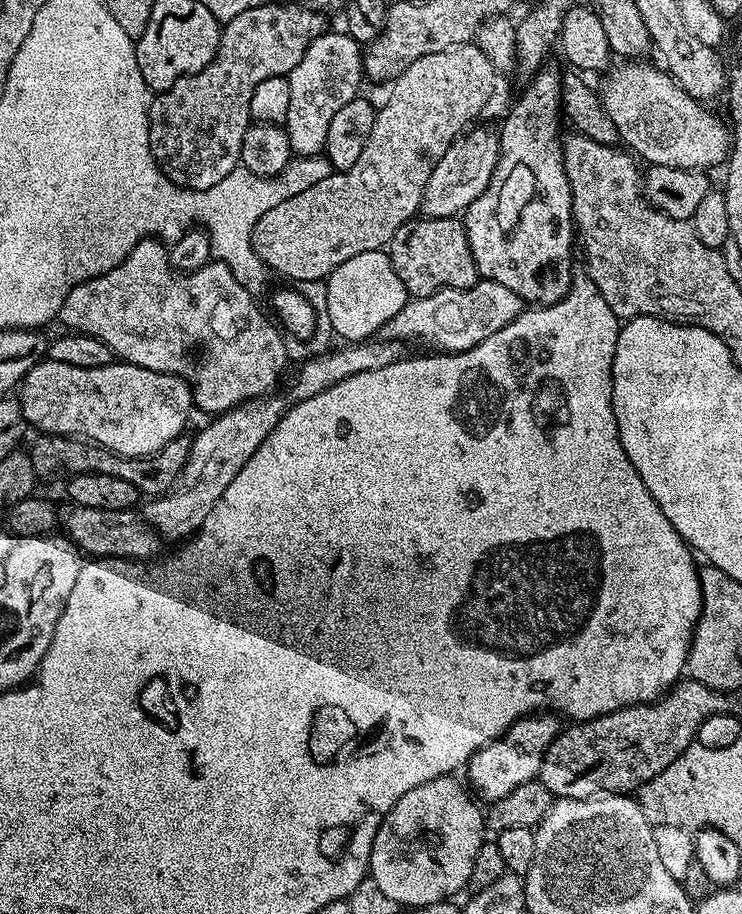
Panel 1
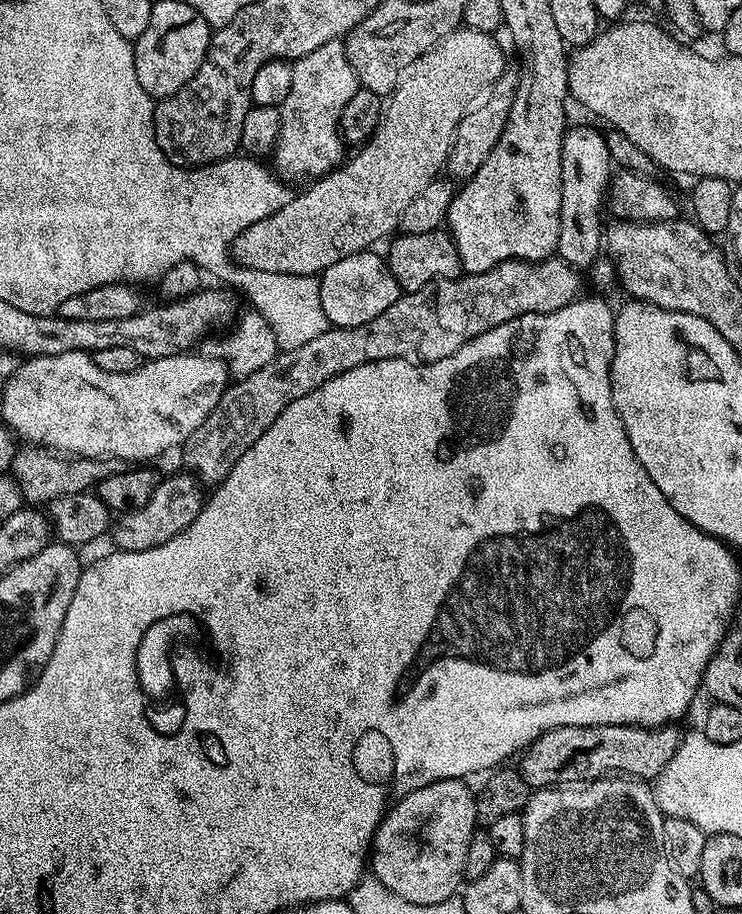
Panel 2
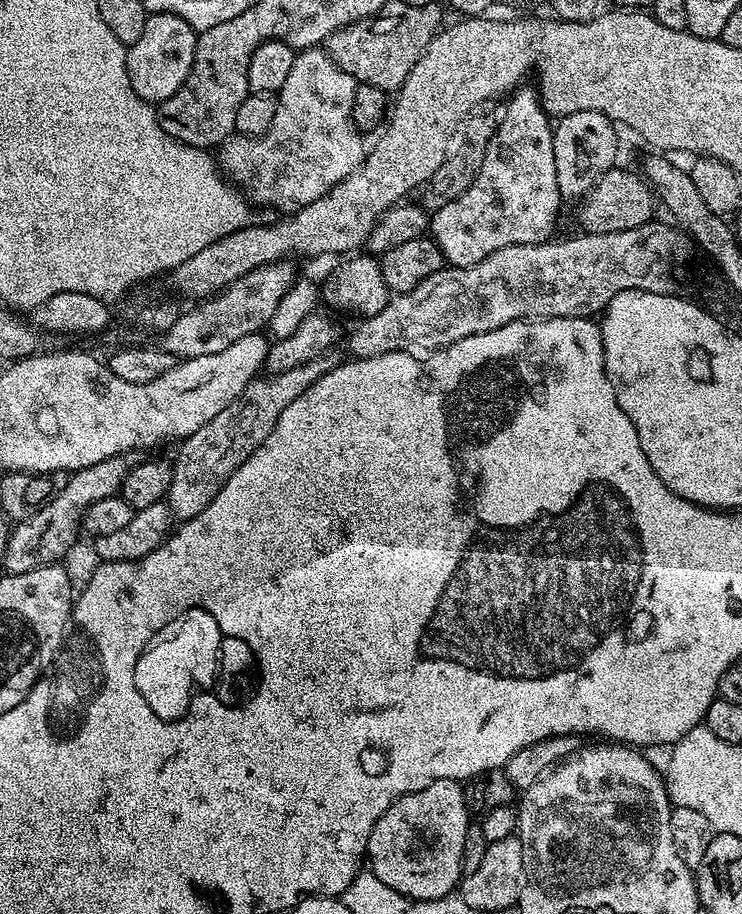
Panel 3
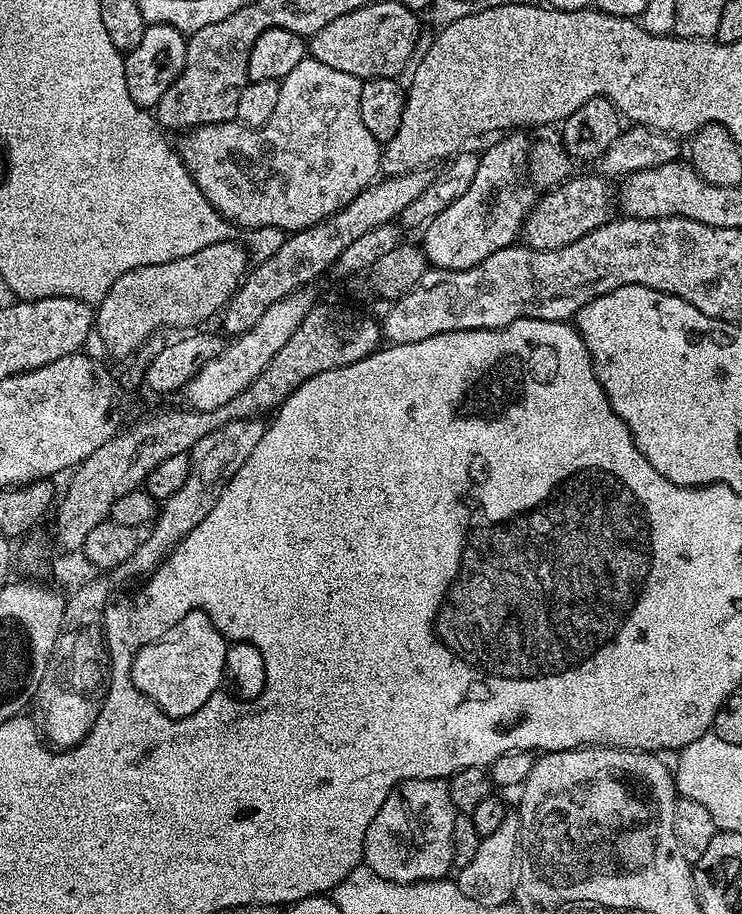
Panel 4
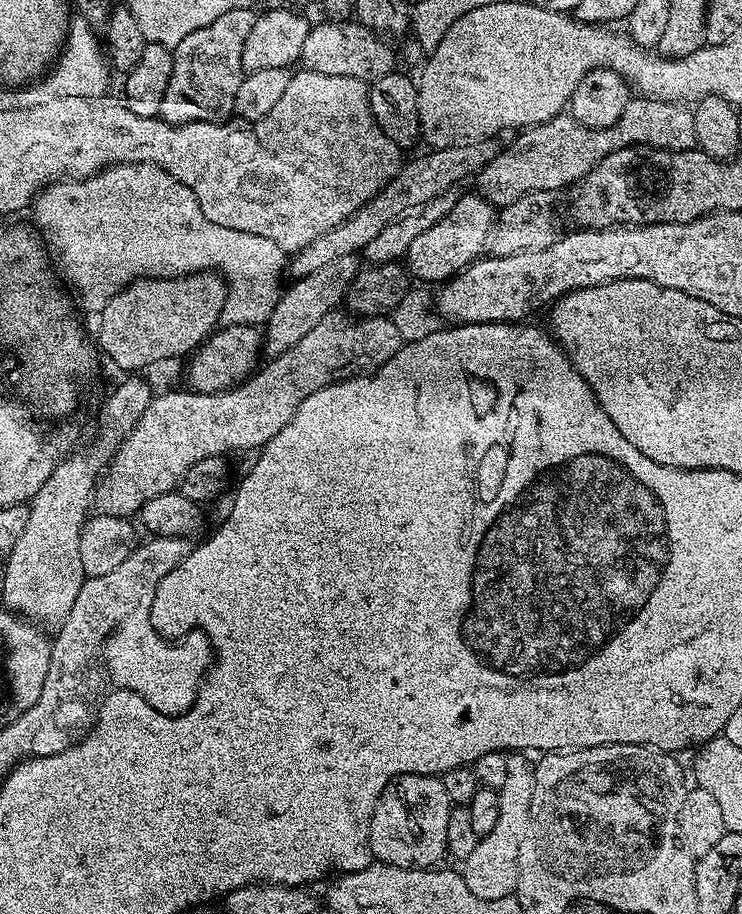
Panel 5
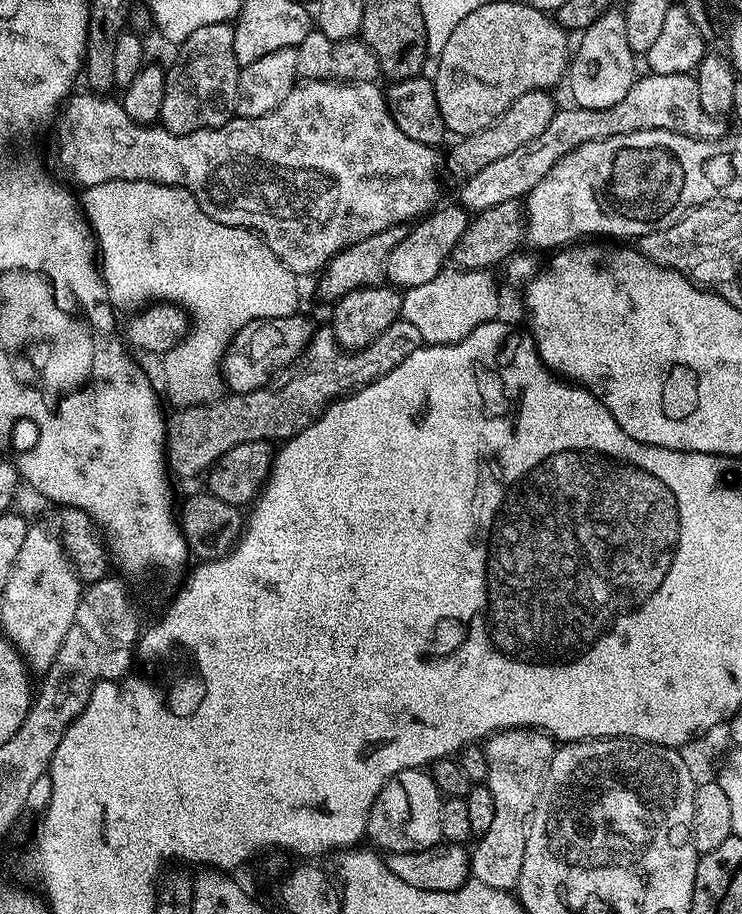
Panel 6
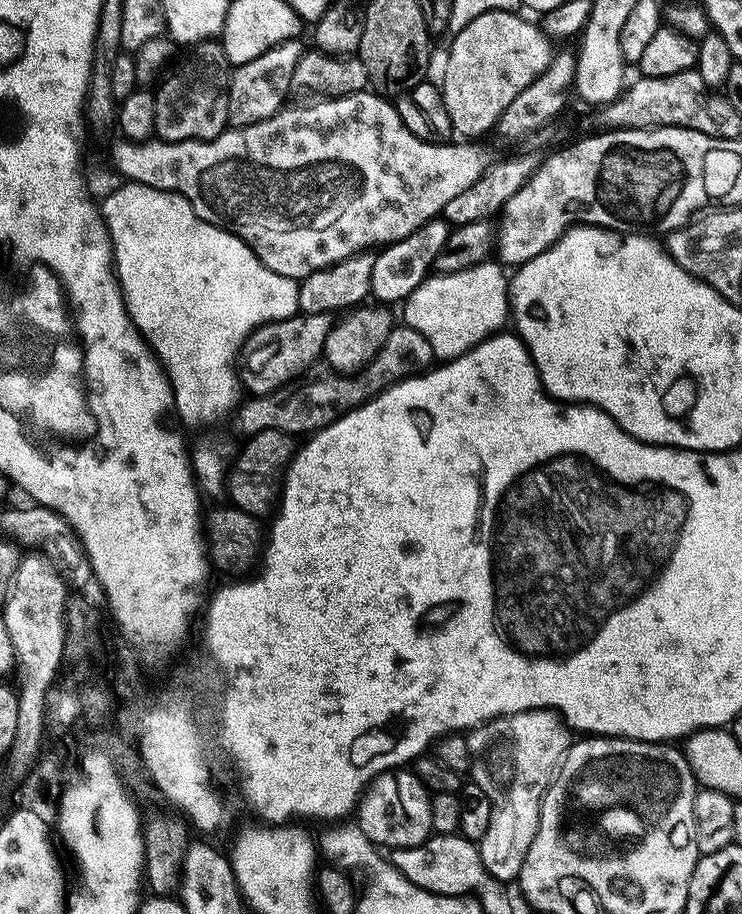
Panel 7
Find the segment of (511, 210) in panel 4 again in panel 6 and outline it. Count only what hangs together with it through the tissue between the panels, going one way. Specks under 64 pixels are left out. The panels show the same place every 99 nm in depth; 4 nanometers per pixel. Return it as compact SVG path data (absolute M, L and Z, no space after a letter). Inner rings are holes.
M452 202L449 208L439 208L427 213L419 222L413 223L408 228L406 238L402 238L402 242L394 246L390 258L386 258L384 274L389 285L407 290L422 286L439 272L445 271L446 265L451 261L454 246L458 246L458 238L466 234L470 216L456 202Z

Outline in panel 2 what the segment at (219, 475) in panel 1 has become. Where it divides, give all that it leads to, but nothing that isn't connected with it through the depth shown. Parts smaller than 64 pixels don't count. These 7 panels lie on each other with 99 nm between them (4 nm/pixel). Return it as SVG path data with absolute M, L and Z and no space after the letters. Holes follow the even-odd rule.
M181 470L177 476L170 477L168 481L165 479L162 484L164 500L153 498L148 505L125 513L119 519L122 521L118 526L115 525L112 532L115 547L123 552L153 549L154 546L164 545L167 540L174 538L174 534L182 534L182 530L186 530L186 526L190 526L194 518L198 518L201 508L204 507L206 496L200 491L200 481L187 471Z

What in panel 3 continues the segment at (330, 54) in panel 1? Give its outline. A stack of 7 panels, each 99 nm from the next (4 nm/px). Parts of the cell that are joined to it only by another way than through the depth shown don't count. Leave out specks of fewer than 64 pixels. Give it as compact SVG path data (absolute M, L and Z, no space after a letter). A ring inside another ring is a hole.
M301 51L290 78L286 78L286 86L278 93L270 130L259 139L229 136L218 148L221 173L227 179L229 176L253 205L265 204L277 208L280 214L297 212L322 198L364 163L365 137L352 120L356 85L353 76L343 72L327 51Z

